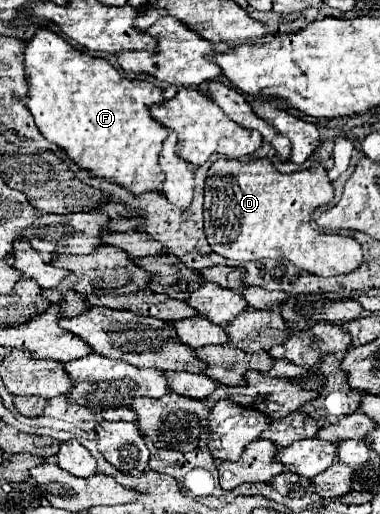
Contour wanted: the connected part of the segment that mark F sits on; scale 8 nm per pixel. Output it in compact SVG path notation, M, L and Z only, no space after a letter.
M38 27L34 37L26 41L24 69L28 83L24 105L34 115L36 127L48 141L62 147L70 159L74 159L80 167L90 169L92 175L118 183L136 195L146 191L162 191L164 173L158 165L158 155L168 129L150 115L150 105L164 101L162 89L146 79L122 77L106 59L74 49L62 35L50 31L48 27Z

